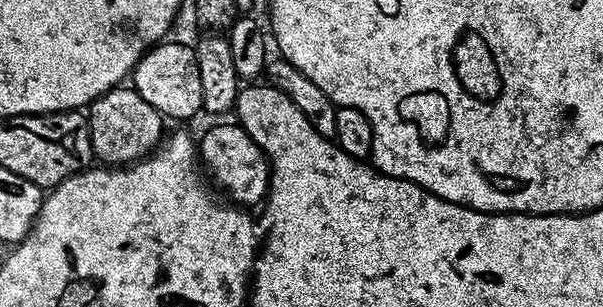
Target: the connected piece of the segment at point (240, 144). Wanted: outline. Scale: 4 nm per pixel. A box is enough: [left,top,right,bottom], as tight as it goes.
[199,120,269,208]

